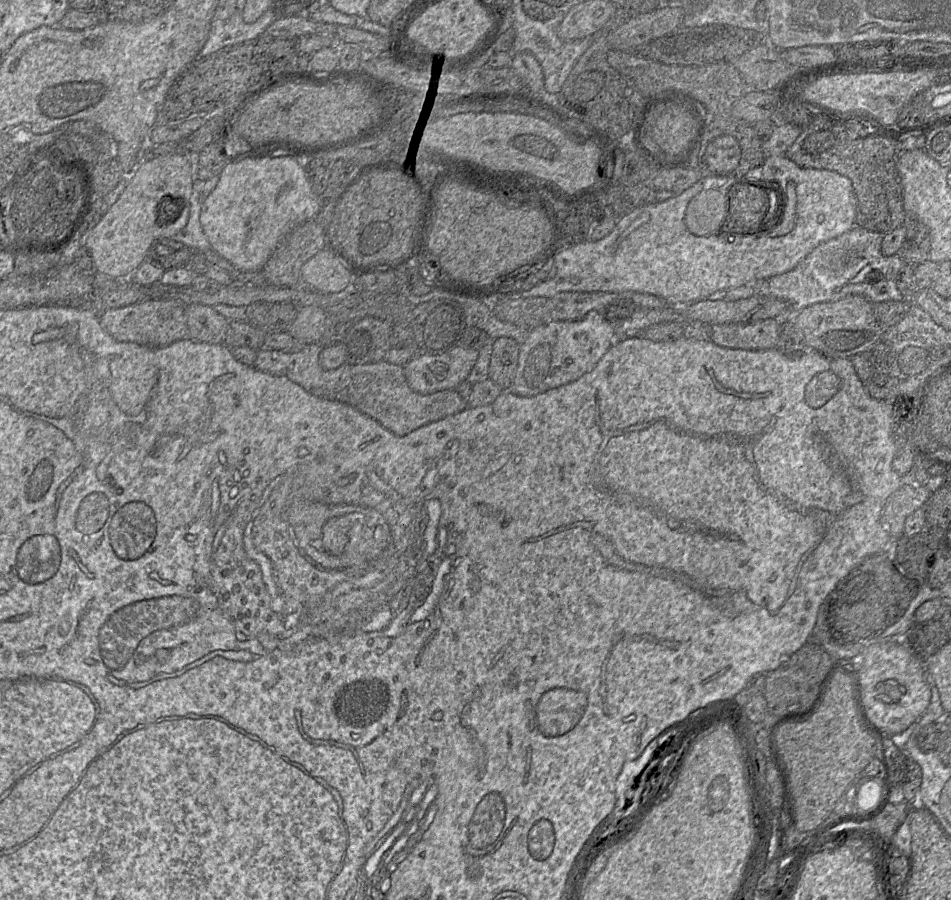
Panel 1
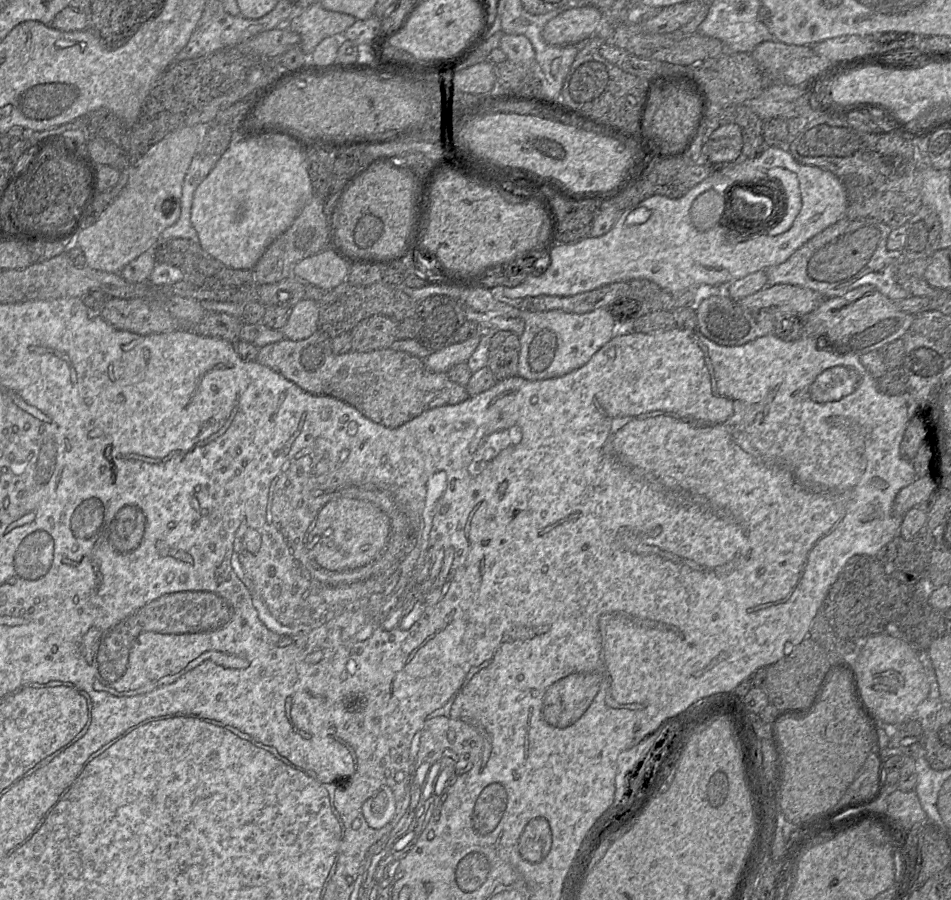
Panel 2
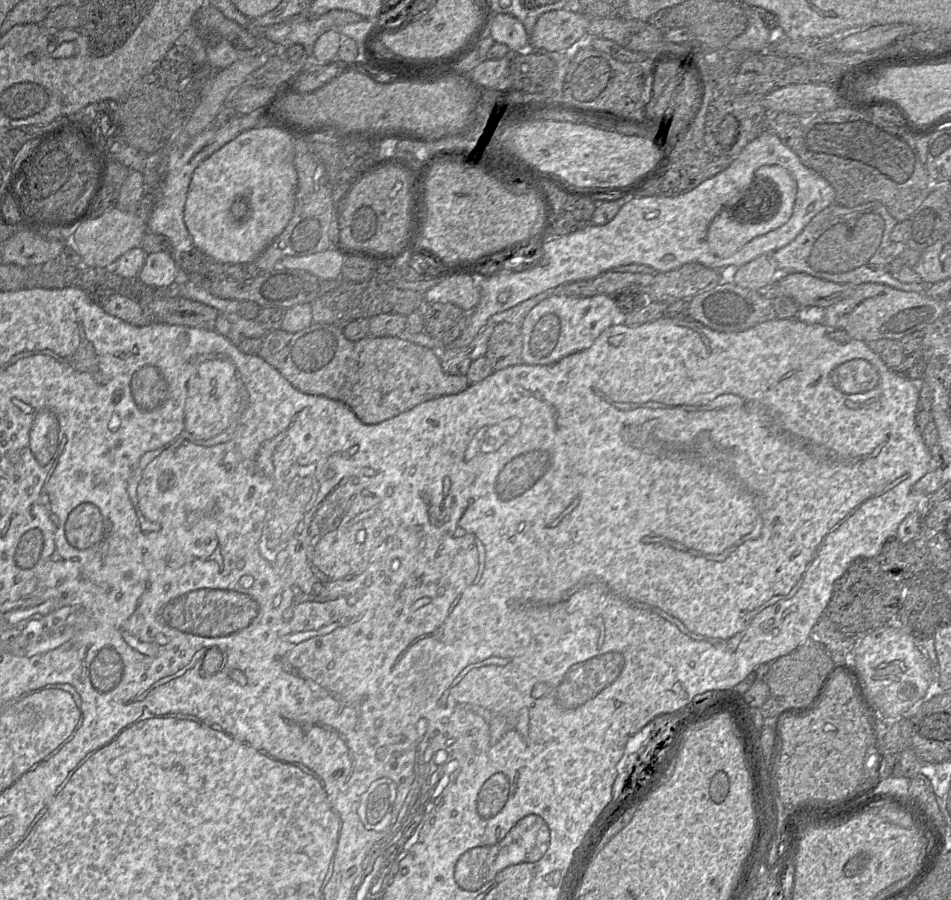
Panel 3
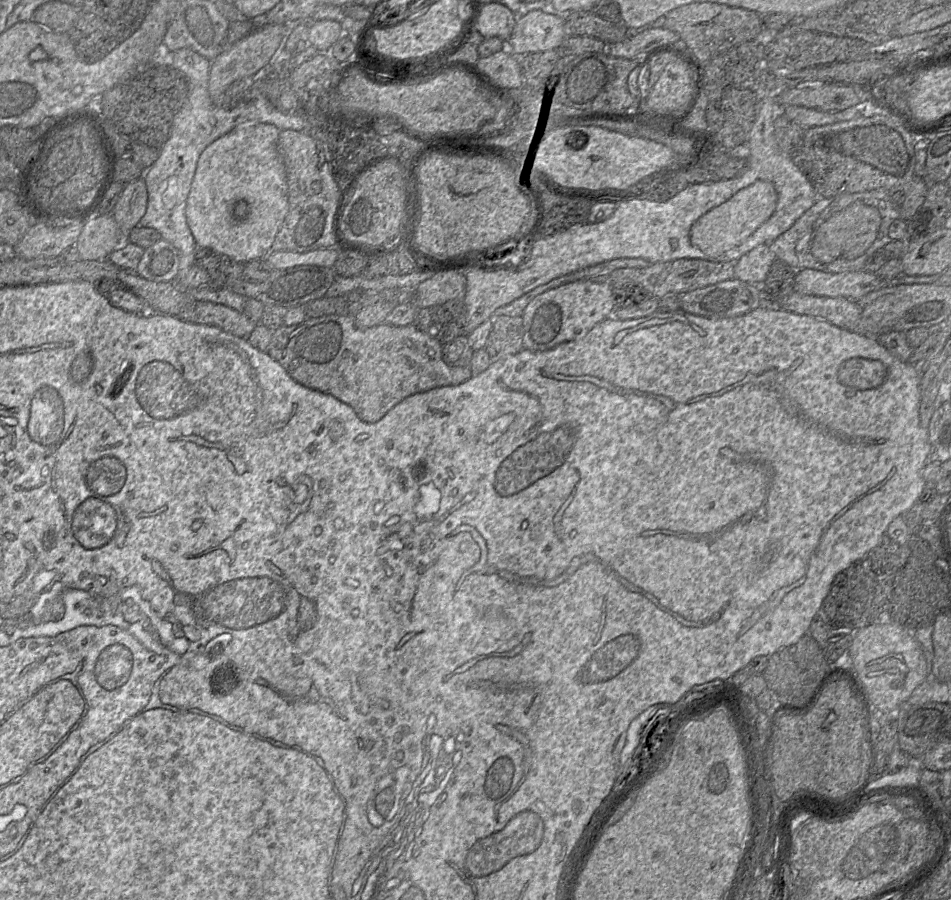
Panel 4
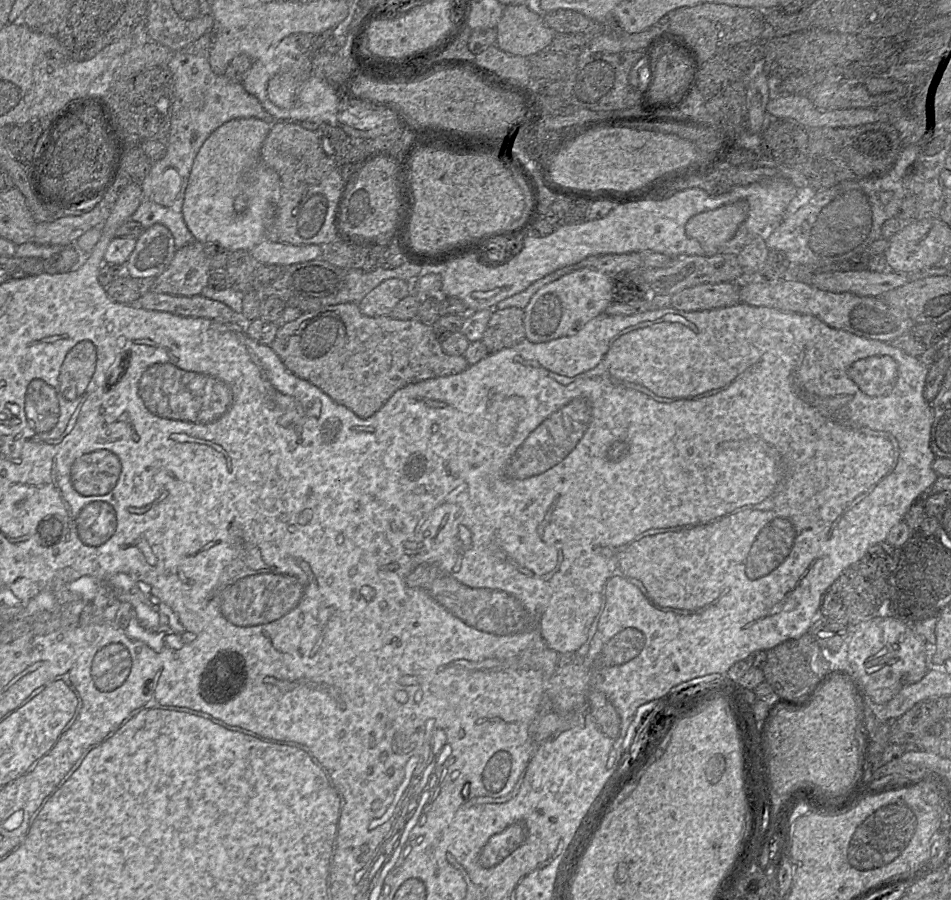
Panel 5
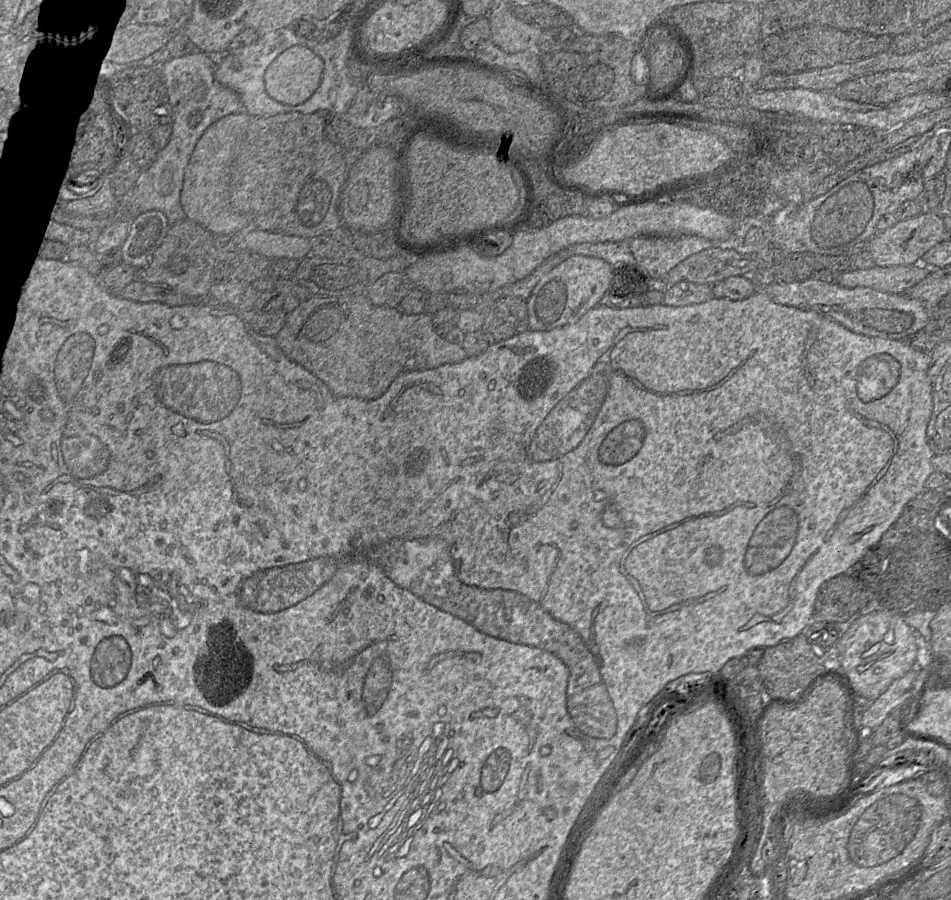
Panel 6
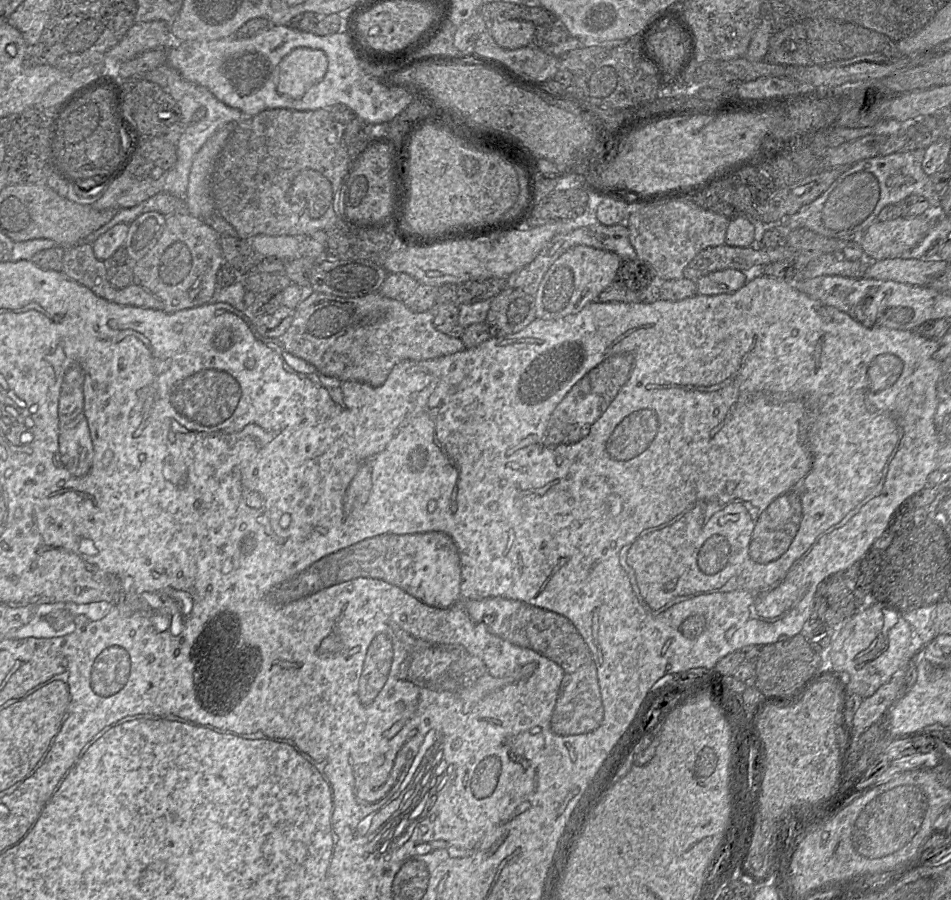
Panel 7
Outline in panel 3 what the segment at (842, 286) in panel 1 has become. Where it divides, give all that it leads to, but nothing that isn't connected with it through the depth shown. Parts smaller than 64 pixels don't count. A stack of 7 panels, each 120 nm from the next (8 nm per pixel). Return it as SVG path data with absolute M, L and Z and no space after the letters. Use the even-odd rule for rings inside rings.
M876 201L851 208L834 203L818 213L792 242L771 254L778 277L779 274L805 273L837 284L877 283L902 291L924 292L928 285L923 281L902 283L887 271L887 265L906 248L903 243L890 239L897 223L887 208Z

